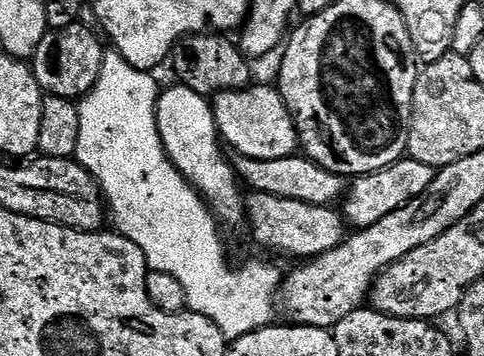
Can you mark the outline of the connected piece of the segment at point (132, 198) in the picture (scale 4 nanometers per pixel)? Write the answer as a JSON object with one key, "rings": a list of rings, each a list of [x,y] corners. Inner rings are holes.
{"rings":[[[109,48],[106,49],[105,55],[103,56],[103,64],[99,68],[99,80],[95,80],[95,84],[91,88],[91,92],[87,92],[85,97],[80,99],[79,105],[77,107],[77,111],[79,112],[79,148],[77,149],[77,153],[75,155],[75,160],[79,165],[83,168],[87,168],[87,172],[97,181],[97,187],[101,190],[101,196],[105,200],[105,204],[107,207],[107,218],[111,223],[113,222],[112,229],[116,231],[118,234],[122,234],[124,238],[127,240],[131,240],[131,244],[139,244],[139,248],[143,251],[143,256],[147,260],[147,264],[149,265],[150,270],[154,270],[155,272],[167,272],[171,276],[175,276],[175,280],[179,283],[180,287],[183,288],[183,292],[185,293],[185,304],[186,307],[194,314],[202,314],[203,316],[207,316],[207,320],[211,320],[216,324],[219,328],[219,332],[223,332],[223,336],[227,340],[232,340],[238,338],[239,336],[247,336],[251,332],[255,332],[259,328],[263,328],[264,326],[270,325],[274,321],[273,318],[273,304],[275,308],[275,303],[279,298],[279,291],[282,287],[283,274],[276,270],[275,267],[272,266],[269,262],[245,262],[242,266],[232,266],[229,263],[229,258],[225,255],[225,242],[221,239],[221,234],[217,229],[219,229],[219,223],[216,218],[213,217],[213,211],[209,209],[208,204],[205,203],[205,199],[201,197],[200,194],[197,193],[197,189],[195,187],[190,186],[188,180],[184,178],[183,175],[175,168],[175,164],[169,161],[169,157],[167,156],[167,152],[165,151],[165,145],[163,144],[163,140],[159,136],[159,128],[157,127],[157,99],[159,97],[159,85],[157,86],[157,82],[153,79],[154,75],[150,73],[148,70],[140,70],[139,68],[135,68],[131,64],[127,64],[127,60],[123,57],[119,51]]]}

